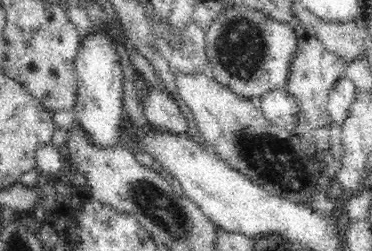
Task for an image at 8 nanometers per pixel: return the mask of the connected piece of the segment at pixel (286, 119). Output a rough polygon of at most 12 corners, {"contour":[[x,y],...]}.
{"contour":[[277,89],[257,99],[263,115],[293,129],[296,106]]}

